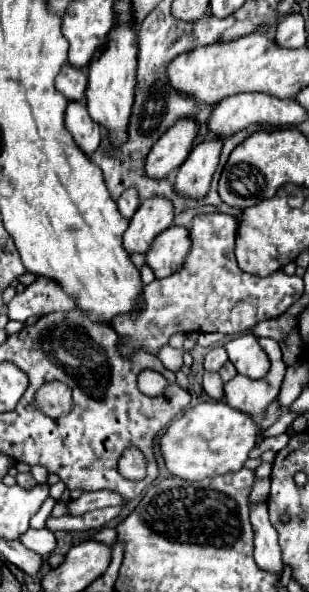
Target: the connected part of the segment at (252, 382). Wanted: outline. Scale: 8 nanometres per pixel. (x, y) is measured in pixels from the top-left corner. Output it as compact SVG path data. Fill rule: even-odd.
M259 338L261 349L267 353L271 361L271 369L261 379L249 379L243 375L235 375L231 381L225 383L225 403L257 421L263 419L271 401L277 399L285 363L279 343L271 338Z

